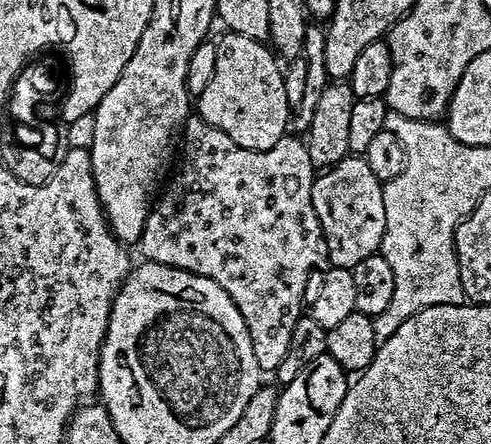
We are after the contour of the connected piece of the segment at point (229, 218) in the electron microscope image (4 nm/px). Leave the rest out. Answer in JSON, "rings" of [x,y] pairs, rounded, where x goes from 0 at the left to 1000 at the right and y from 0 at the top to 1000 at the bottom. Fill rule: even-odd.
{"rings":[[[403,257],[383,259],[369,300],[369,331],[363,336],[360,358],[346,381],[344,403],[330,417],[316,457],[308,462],[308,477],[299,484],[295,500],[295,518],[279,552],[281,565],[291,565],[289,583],[293,588],[352,599],[375,613],[391,613],[403,622],[426,626],[434,635],[442,635],[442,644],[450,644],[450,653],[458,653],[458,662],[466,662],[466,671],[475,671],[483,698],[491,698],[491,716],[499,716],[499,734],[507,743],[507,761],[515,770],[515,797],[523,806],[530,840],[536,842],[558,842],[564,824],[572,824],[580,795],[589,788],[597,734],[605,734],[605,716],[619,709],[621,703],[621,669],[627,664],[629,642],[635,637],[633,610],[640,608],[642,592],[650,583],[656,588],[662,577],[658,520],[650,507],[646,482],[637,473],[637,446],[633,444],[644,394],[646,383],[629,356],[623,322],[607,304],[574,306],[564,320],[564,329],[556,329],[548,338],[532,338],[530,342],[499,338],[491,329],[483,329],[475,320],[475,311],[466,311],[466,302],[450,302],[450,293],[420,279]]]}

